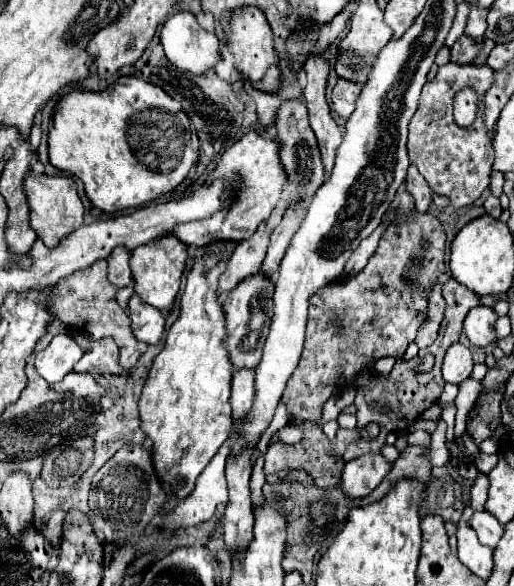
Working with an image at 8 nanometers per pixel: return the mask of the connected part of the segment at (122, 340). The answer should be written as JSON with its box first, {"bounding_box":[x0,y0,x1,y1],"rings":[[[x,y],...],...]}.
{"bounding_box":[49,259,141,371],"rings":[[[101,259],[101,261],[95,261],[87,269],[73,273],[73,279],[63,279],[57,285],[57,289],[53,289],[49,313],[55,319],[61,319],[63,323],[67,323],[69,327],[77,327],[89,333],[93,339],[113,337],[121,351],[119,363],[123,365],[123,369],[131,371],[141,353],[137,351],[137,339],[131,331],[129,315],[119,307],[115,295],[117,295],[117,287],[111,285],[111,281],[107,279],[107,261]]]}

